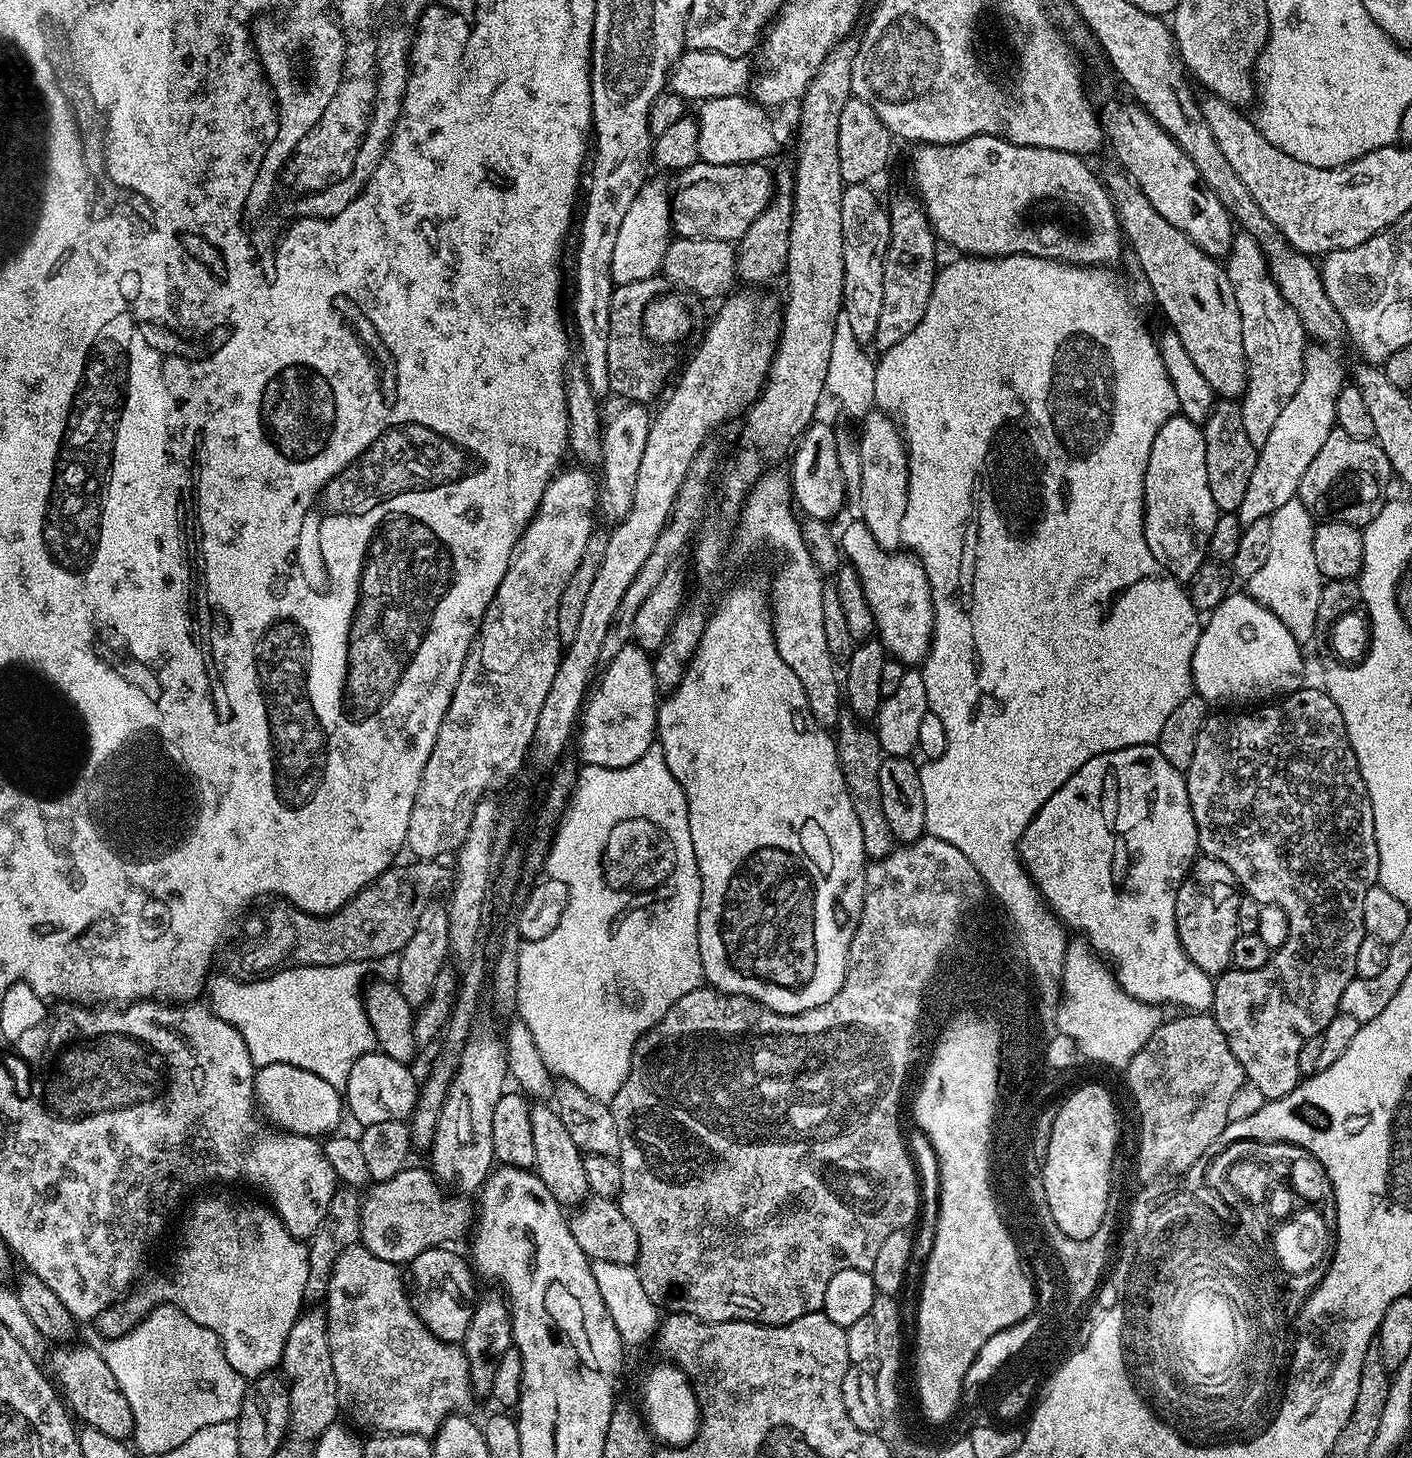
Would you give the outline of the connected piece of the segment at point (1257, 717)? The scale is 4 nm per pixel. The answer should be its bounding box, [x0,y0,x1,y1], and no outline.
[1186,686,1380,1101]

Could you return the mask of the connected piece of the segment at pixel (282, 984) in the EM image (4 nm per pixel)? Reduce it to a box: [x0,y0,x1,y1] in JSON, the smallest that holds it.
[206,964,376,1090]

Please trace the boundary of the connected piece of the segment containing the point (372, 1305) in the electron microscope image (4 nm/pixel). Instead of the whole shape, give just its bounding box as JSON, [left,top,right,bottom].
[326,1246,474,1438]

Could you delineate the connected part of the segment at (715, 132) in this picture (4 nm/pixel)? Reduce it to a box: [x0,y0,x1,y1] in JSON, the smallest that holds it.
[698,95,776,164]

